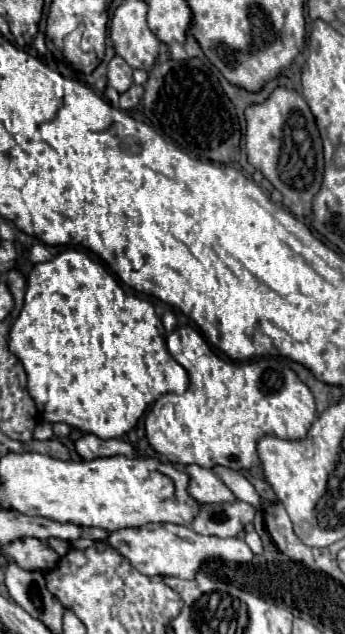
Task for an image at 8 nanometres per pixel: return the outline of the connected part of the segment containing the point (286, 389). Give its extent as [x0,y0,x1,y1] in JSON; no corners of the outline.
[147,325,315,469]

